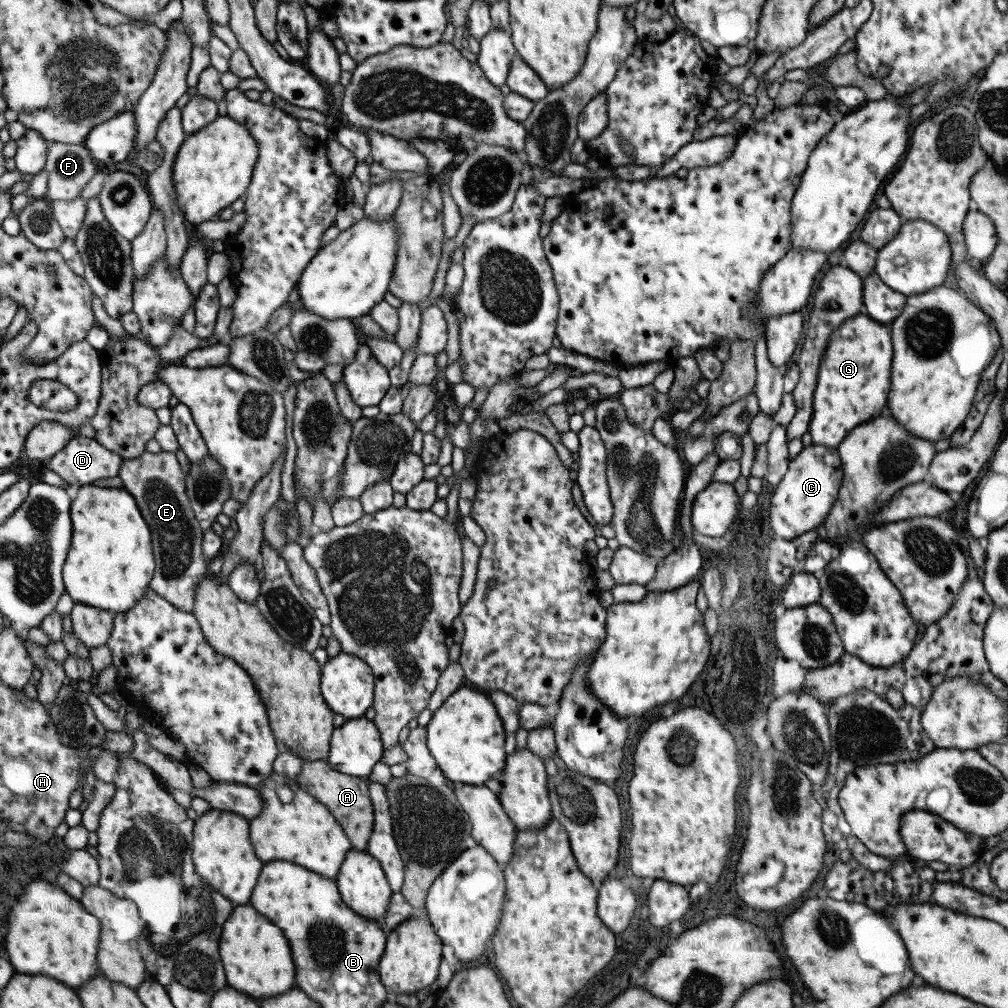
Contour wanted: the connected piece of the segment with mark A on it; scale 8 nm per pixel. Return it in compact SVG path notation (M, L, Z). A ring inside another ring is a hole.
M326 760L302 762L295 781L306 793L309 793L329 809L353 849L366 850L368 838L373 828L373 809L368 795L369 784L367 781L336 771Z

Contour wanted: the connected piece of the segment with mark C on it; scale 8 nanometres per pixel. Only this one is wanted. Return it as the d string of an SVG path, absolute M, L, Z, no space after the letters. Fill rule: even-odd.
M821 444L804 447L787 465L780 483L769 498L769 526L774 537L791 540L808 530L819 528L836 499L842 477L842 466L835 448Z

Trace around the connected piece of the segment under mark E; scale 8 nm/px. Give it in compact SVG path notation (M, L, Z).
M143 451L135 458L122 459L117 476L121 479L122 487L133 497L143 520L145 520L145 524L149 527L155 568L148 587L157 596L163 598L165 602L173 604L175 608L182 611L191 613L195 600L195 587L208 575L208 560L204 558L202 553L202 530L191 510L191 505L186 495L184 474L179 467L179 463L177 463L177 459L175 459L175 453Z

